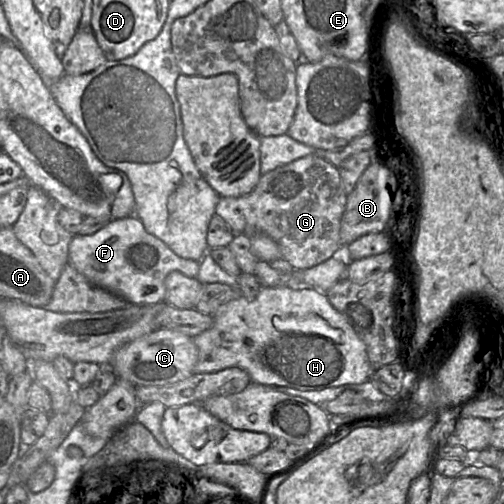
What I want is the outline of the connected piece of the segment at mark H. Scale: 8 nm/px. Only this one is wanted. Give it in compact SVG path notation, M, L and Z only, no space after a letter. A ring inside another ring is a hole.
M263 286L255 300L240 295L213 314L212 326L193 337L198 349L194 373L226 368L245 370L251 381L316 391L370 381L373 373L366 346L342 313L316 288Z

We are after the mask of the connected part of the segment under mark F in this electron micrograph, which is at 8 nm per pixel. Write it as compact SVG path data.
M135 215L112 220L92 235L74 235L69 245L68 263L92 284L118 295L130 304L151 305L163 302L164 280L172 271L194 278L200 262L181 258L164 242L147 232Z

